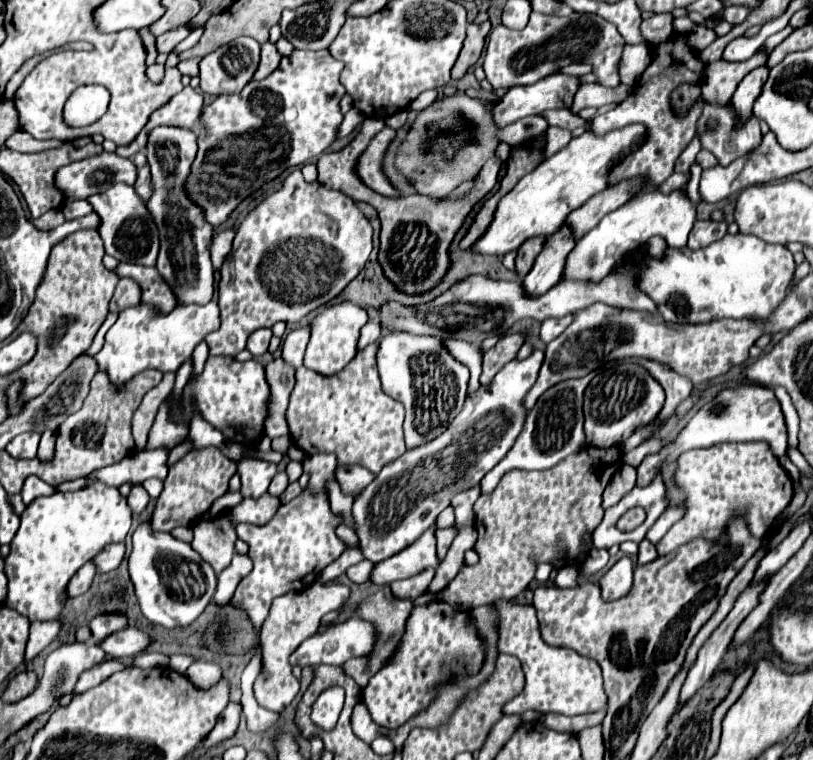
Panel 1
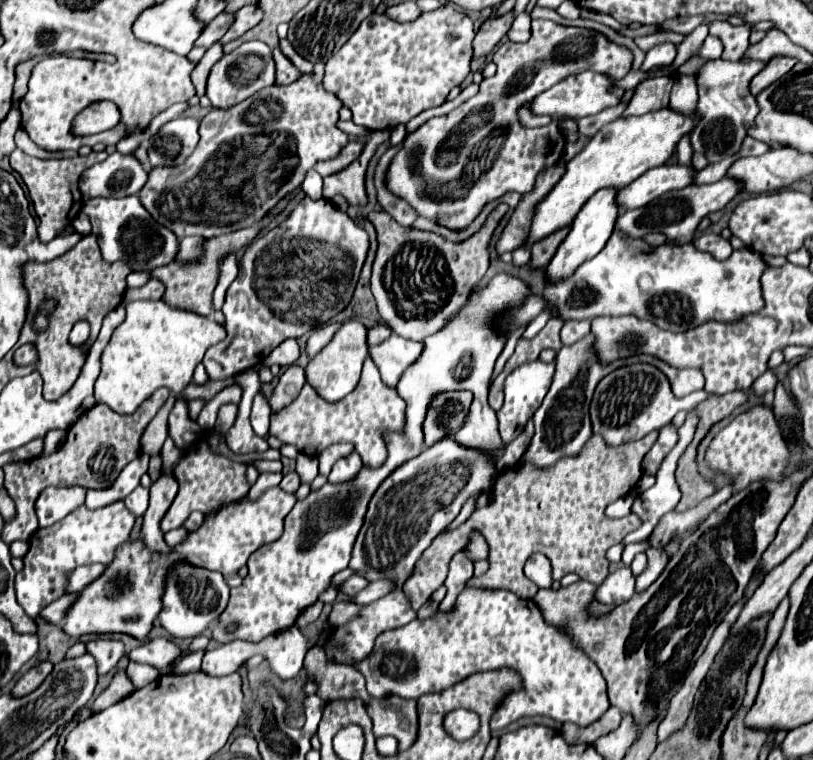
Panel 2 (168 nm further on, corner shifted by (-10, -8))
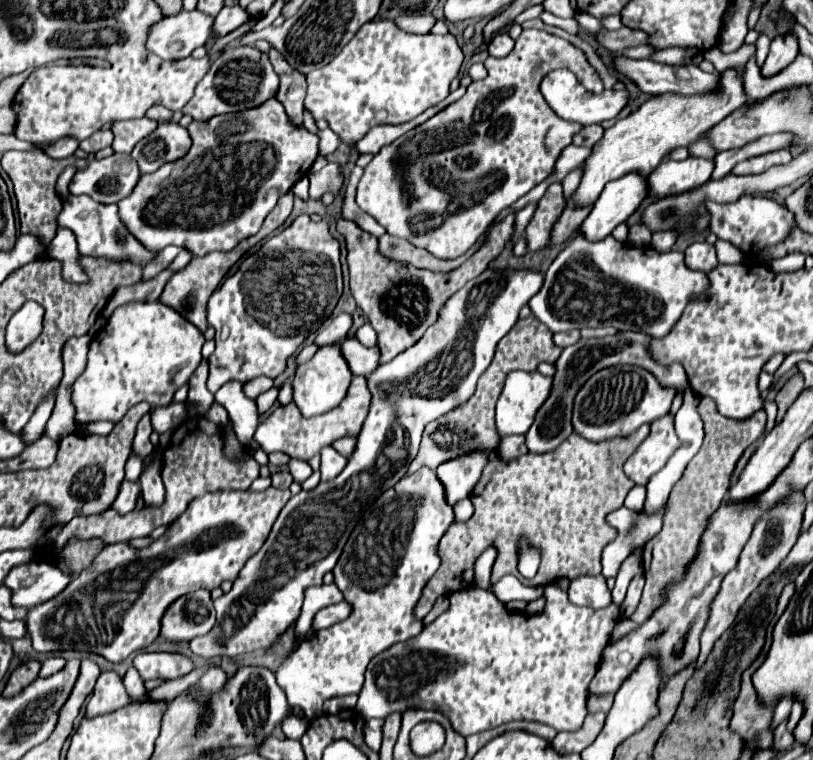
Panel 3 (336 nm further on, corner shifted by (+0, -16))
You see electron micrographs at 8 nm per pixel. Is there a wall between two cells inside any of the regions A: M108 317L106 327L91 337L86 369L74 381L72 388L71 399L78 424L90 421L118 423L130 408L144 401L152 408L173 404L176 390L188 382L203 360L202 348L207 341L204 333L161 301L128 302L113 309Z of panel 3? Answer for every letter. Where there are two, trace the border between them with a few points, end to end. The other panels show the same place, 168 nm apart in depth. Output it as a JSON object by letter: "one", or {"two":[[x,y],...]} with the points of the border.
{"A":"one"}

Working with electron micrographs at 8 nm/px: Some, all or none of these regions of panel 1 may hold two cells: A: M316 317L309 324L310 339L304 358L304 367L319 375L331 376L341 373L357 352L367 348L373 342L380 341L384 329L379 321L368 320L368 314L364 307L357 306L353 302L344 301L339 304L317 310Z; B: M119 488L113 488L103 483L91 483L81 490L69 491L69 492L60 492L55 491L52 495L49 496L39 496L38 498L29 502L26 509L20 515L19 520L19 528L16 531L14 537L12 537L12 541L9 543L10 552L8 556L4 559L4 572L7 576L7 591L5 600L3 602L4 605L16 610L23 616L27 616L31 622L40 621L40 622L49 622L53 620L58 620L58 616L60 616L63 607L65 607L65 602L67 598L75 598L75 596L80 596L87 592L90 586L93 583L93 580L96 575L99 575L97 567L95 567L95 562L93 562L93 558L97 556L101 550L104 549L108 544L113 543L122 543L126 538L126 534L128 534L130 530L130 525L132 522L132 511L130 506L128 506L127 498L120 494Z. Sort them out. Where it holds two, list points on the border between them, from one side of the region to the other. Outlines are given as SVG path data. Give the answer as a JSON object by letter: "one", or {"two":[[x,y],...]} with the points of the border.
{"A":{"two":[[368,320],[359,331],[356,342],[357,351]]},"B":{"two":[[92,560],[86,561],[69,579],[66,584],[67,597]]}}

